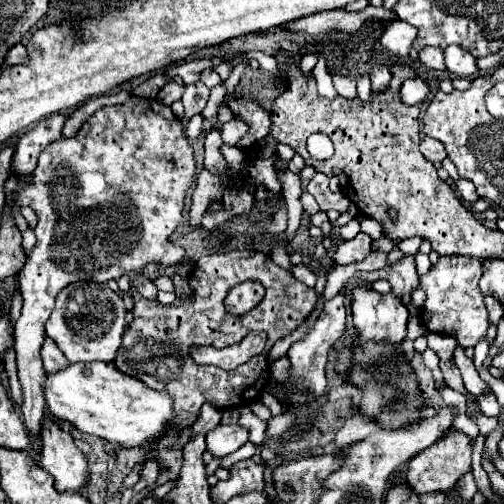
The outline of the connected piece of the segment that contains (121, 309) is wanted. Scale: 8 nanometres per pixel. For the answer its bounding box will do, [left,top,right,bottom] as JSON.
[45,282,125,362]

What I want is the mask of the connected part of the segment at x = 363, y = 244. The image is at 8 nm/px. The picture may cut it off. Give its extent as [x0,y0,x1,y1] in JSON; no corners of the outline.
[333,232,373,264]

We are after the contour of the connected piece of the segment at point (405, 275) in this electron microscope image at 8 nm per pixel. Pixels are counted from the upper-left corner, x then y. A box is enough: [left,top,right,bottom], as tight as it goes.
[357,254,419,298]

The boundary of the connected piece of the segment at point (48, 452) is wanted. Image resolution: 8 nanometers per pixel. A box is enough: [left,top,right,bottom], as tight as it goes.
[39,418,87,492]

